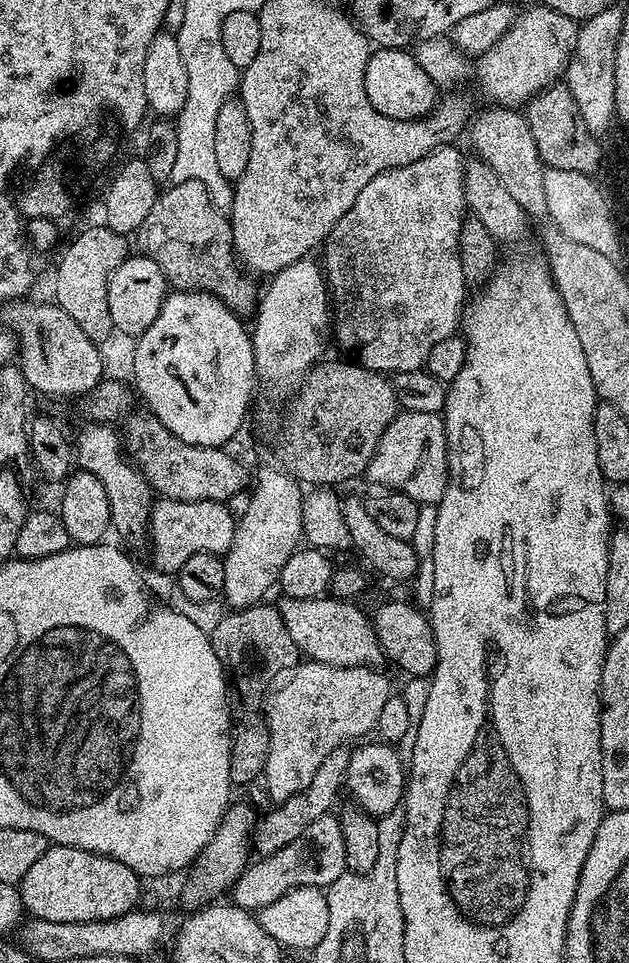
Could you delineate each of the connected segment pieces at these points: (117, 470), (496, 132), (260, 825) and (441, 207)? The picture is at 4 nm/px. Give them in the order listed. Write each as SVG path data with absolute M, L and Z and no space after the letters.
M84 426L74 436L74 460L83 471L94 474L102 487L106 489L106 498L110 498L112 528L128 540L143 537L148 530L148 517L152 515L154 491L147 480L136 470L136 465L126 458L121 437L112 426Z
M488 106L471 119L468 135L476 150L475 155L487 163L500 182L508 189L529 219L547 221L548 210L544 192L547 180L546 165L540 156L540 148L534 142L532 128L527 117L517 109Z
M347 747L334 750L326 757L326 762L322 762L322 766L318 766L314 779L308 783L304 792L296 792L289 795L288 801L279 806L273 807L273 812L268 812L259 817L256 826L252 830L252 838L250 841L253 849L257 848L260 856L269 856L278 850L282 850L282 846L286 846L290 842L294 842L294 838L298 838L298 834L302 834L302 830L306 830L306 826L310 826L310 822L318 822L318 818L329 815L333 811L332 803L336 800L340 788L345 787L346 777L348 774L348 763L352 757L352 752Z
M445 146L426 154L426 158L418 158L418 162L410 162L410 166L391 168L370 178L370 182L366 182L366 186L362 189L362 194L358 194L354 206L350 206L350 210L346 214L342 214L342 218L338 218L334 230L330 230L328 239L322 245L322 253L324 252L322 267L330 293L330 308L334 313L336 344L342 351L349 352L349 354L344 354L364 368L385 374L421 371L428 363L430 350L434 350L434 346L438 342L442 342L442 338L457 335L458 329L461 327L462 313L466 303L466 295L464 296L466 285L460 261L460 231L466 215L464 201L465 163L465 157L460 157L456 146Z

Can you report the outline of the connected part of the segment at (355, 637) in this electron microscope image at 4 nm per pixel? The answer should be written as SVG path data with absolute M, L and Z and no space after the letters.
M335 598L318 600L281 599L278 607L282 614L282 622L286 622L286 630L290 630L290 638L298 646L301 657L326 666L380 666L385 663L384 651L376 637L372 625L372 616L359 608L359 603Z

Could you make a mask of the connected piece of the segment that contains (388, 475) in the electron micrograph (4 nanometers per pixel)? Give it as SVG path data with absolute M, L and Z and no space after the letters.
M397 411L374 450L374 458L370 458L366 476L380 484L376 486L381 489L406 494L421 506L439 504L448 485L448 447L443 415Z

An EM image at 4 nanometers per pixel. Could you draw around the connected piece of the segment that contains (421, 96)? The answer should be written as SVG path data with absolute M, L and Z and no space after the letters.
M381 48L368 56L364 75L366 98L378 114L395 120L418 120L428 115L438 103L438 87L418 64L413 53L403 48Z

